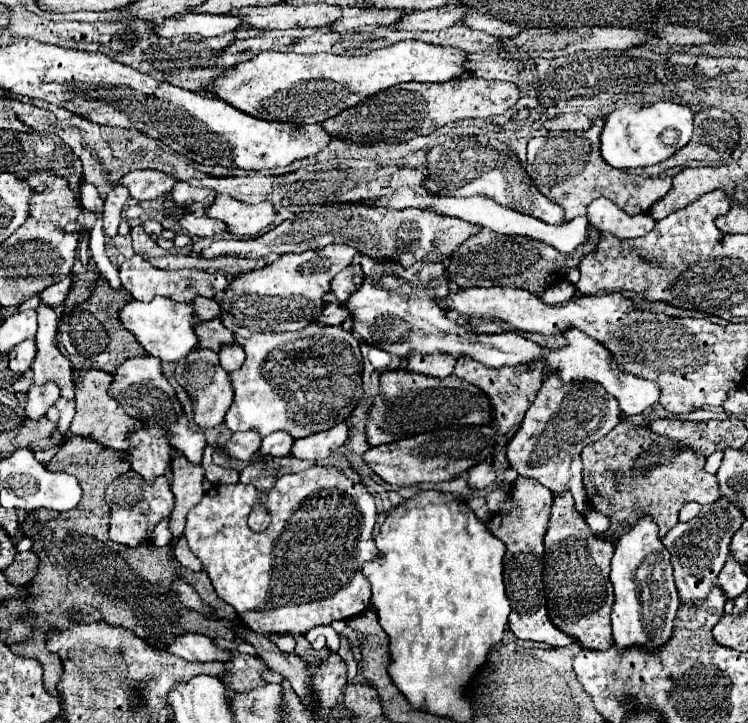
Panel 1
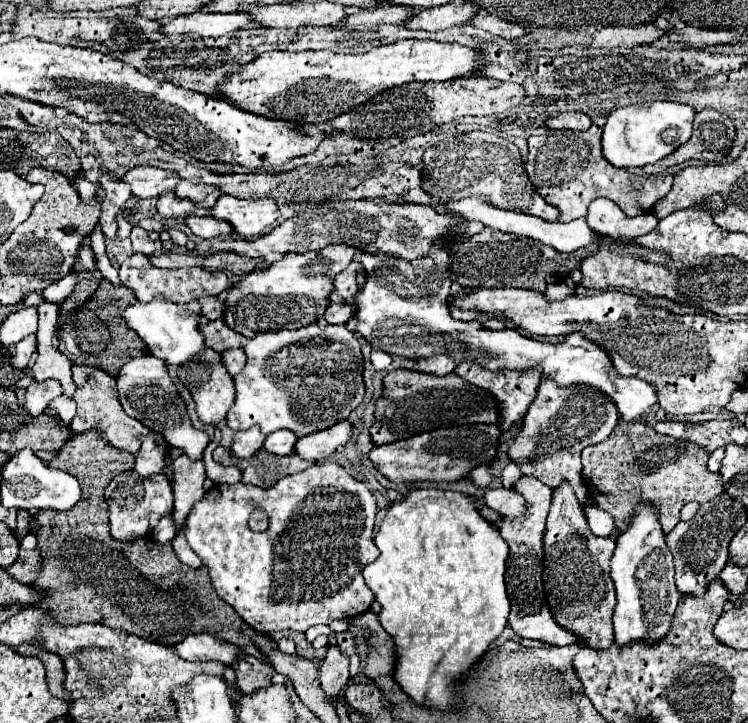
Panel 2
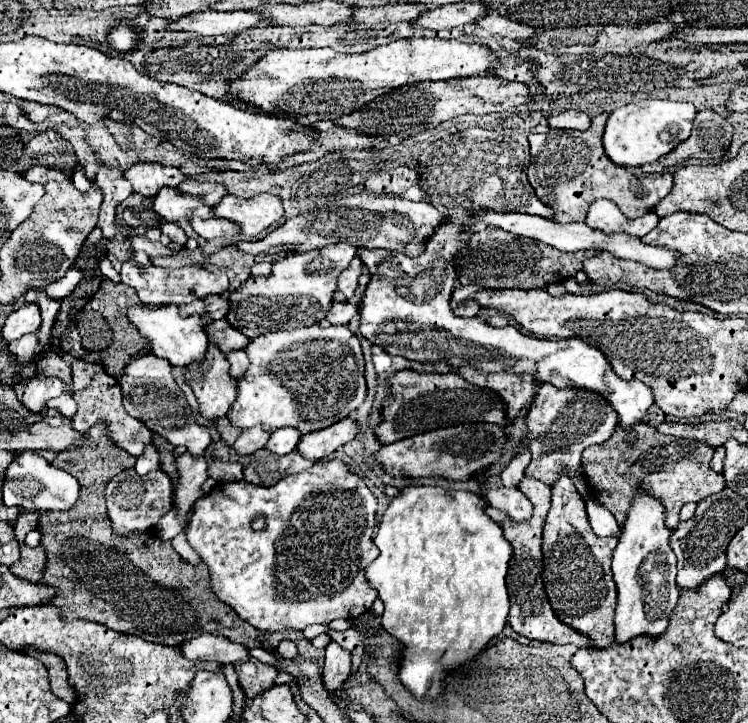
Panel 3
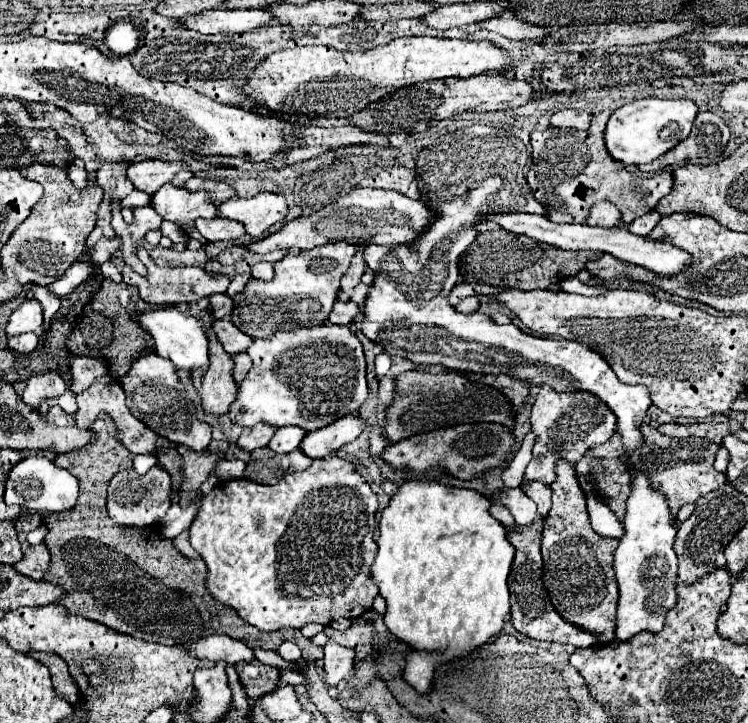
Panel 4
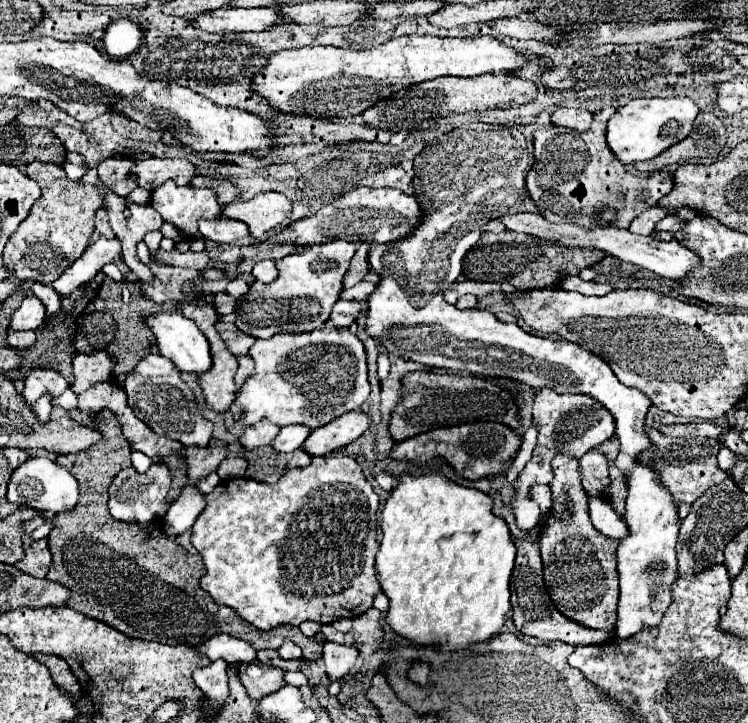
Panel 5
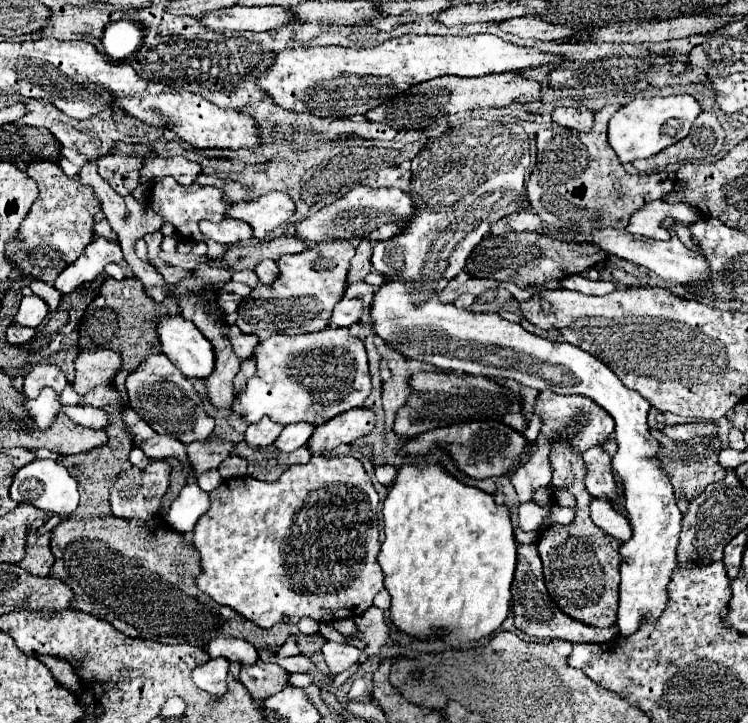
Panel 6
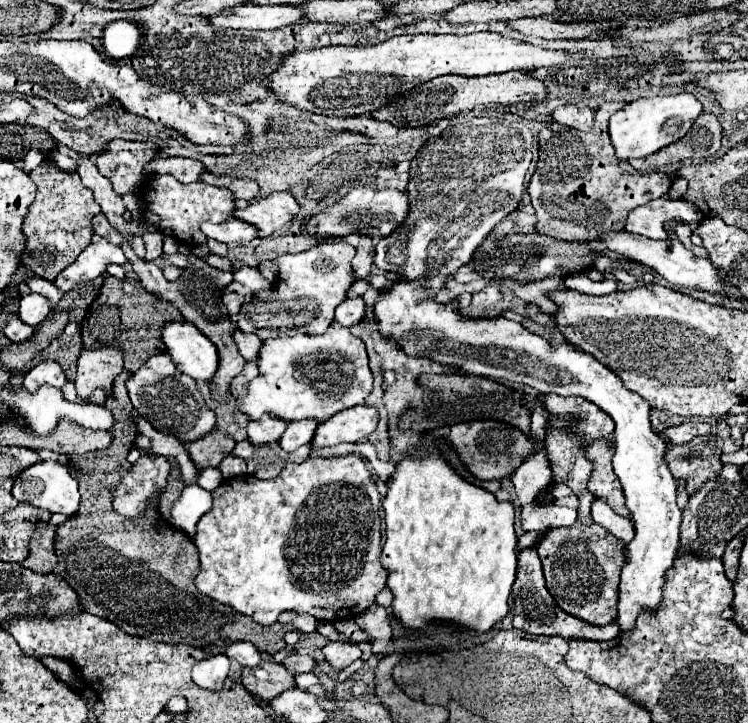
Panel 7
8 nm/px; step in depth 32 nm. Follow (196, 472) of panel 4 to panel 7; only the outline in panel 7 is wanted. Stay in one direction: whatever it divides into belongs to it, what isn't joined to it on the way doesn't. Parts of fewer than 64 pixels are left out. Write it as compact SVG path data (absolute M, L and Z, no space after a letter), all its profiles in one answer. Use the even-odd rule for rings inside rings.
M212 430L210 434L206 434L206 438L190 442L188 454L198 470L216 468L232 452L234 444L236 442L230 436L226 436L224 432Z

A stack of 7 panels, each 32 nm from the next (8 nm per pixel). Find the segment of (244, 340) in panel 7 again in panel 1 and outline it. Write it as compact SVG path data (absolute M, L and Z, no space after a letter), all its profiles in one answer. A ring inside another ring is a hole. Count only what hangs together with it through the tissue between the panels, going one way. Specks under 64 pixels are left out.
M208 320L208 322L194 324L194 334L198 336L198 348L208 348L214 352L218 352L222 344L236 340L236 336L230 330L222 328L220 320Z

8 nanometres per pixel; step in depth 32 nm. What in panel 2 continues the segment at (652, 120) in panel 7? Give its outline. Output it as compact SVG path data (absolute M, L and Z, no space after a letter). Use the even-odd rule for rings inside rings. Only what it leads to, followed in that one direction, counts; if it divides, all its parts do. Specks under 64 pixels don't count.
M646 102L624 106L608 114L602 132L602 154L616 168L636 168L656 164L686 144L692 136L694 108L680 102Z

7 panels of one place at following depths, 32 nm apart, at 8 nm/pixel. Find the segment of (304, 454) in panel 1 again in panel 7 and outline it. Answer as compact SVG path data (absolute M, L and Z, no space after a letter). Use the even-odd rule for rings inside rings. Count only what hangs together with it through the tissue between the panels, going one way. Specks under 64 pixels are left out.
M372 406L350 408L350 412L338 412L330 420L322 422L312 438L312 448L336 446L340 442L358 442L370 436L378 424L378 410Z

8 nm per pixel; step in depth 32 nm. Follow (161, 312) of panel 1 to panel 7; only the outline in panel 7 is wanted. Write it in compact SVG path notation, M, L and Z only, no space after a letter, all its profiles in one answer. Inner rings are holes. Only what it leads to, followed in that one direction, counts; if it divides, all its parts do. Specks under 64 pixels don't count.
M164 322L162 342L178 370L194 380L210 380L218 368L216 346L192 322Z

